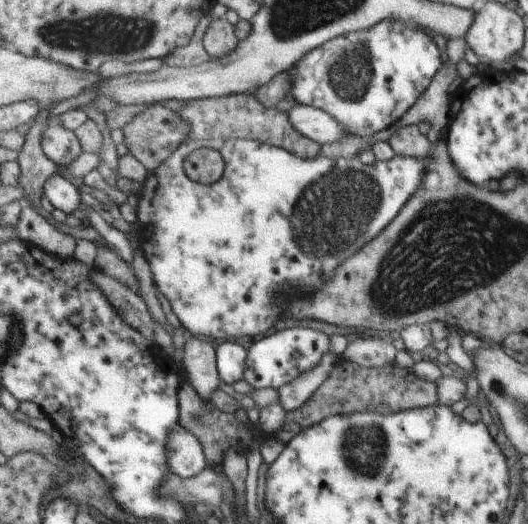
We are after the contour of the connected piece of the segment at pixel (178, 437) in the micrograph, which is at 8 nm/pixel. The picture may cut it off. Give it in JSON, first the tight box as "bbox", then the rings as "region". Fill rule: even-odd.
{"bbox":[167,421,204,479],"region":[[[180,421],[167,440],[169,471],[180,478],[189,479],[204,471],[204,453],[193,434],[181,429]]]}

